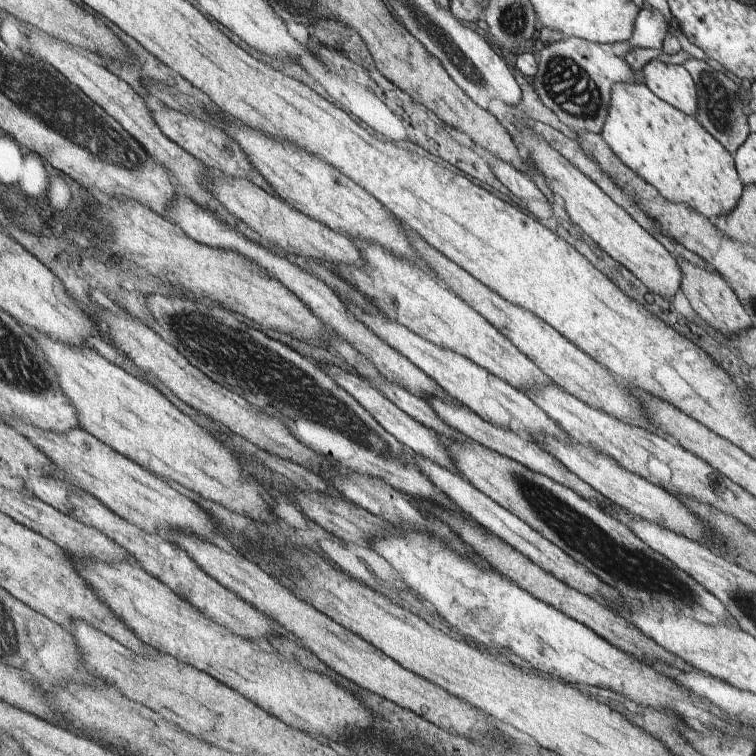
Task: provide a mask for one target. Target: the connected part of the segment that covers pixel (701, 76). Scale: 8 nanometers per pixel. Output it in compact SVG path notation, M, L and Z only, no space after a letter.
M692 58L683 64L695 82L698 93L697 121L733 155L743 142L746 142L750 132L747 115L742 109L747 99L738 92L739 86L720 70L710 67L706 61Z

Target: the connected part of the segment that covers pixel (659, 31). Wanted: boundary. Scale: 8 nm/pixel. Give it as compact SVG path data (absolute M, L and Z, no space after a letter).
M642 9L636 20L636 29L629 42L640 48L663 48L670 22L658 9Z

